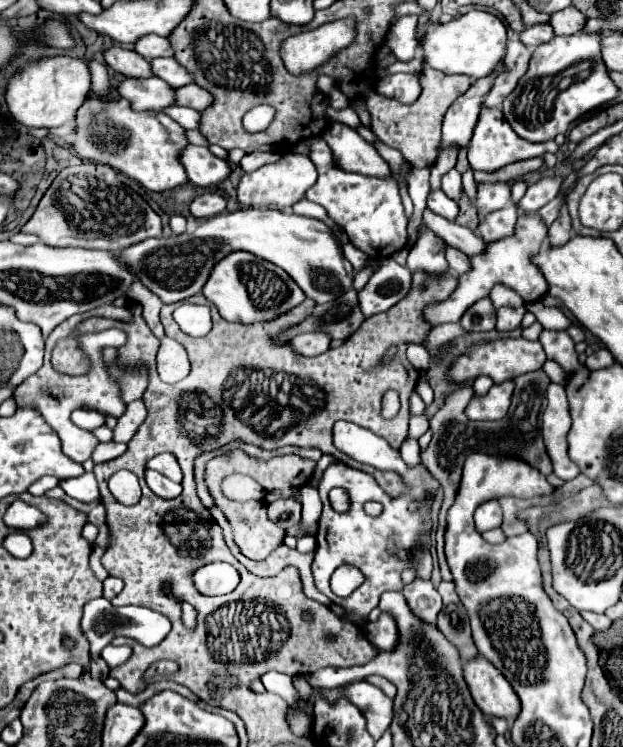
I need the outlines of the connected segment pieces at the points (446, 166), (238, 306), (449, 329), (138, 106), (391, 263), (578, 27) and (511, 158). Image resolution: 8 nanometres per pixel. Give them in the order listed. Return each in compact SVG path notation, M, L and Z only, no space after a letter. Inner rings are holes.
M446 147L446 151L440 151L438 161L432 167L432 177L430 177L430 185L434 189L440 187L440 177L456 165L456 155L458 155L458 147Z
M234 251L226 255L222 261L214 265L214 271L210 271L210 277L202 289L204 297L214 303L220 311L220 315L226 321L234 323L256 323L256 321L270 321L298 303L306 299L302 289L292 281L292 277L282 271L280 267L272 265L270 261L258 259L256 255L250 255L246 251ZM240 275L250 275L252 279L246 279L246 283L240 279Z
M448 323L448 325L440 325L440 327L434 327L430 331L430 335L426 335L426 343L422 343L426 349L434 349L434 347L440 347L448 341L452 341L454 337L466 333L458 323Z
M126 77L118 83L118 95L128 99L134 111L146 111L146 109L162 111L164 107L174 103L174 89L168 87L158 77L150 77L150 79Z
M392 257L384 259L366 287L358 293L364 317L382 313L396 305L410 291L410 281L410 271L406 267L398 265Z
M566 7L554 15L550 15L550 25L554 29L554 35L574 35L582 31L586 17L576 11L574 7Z
M482 107L478 125L474 129L474 137L468 143L468 161L474 171L496 171L506 167L508 163L532 159L532 157L542 157L544 153L558 153L558 145L554 141L544 141L544 143L530 143L520 139L508 121L504 119L500 109L486 109Z

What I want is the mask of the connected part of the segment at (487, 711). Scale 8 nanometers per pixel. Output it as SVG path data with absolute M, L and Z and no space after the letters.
M482 655L464 663L464 679L474 703L488 717L510 717L520 713L520 699L506 677Z

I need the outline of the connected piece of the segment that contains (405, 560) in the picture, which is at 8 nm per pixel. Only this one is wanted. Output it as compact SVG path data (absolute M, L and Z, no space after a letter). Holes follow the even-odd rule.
M344 463L330 465L318 481L318 491L320 491L324 509L322 509L322 515L318 521L318 531L316 531L318 549L316 549L316 557L312 563L314 581L316 581L316 587L332 603L336 603L352 613L350 617L344 617L344 619L348 619L356 625L362 625L362 621L368 617L368 613L378 605L382 593L400 591L400 587L402 587L400 573L406 567L412 567L412 563L414 563L412 549L418 545L420 533L430 533L430 519L428 519L424 507L420 507L420 511L412 515L412 513L408 513L408 503L410 503L410 499L422 499L428 489L438 489L440 487L438 481L422 465L408 469L408 473L402 479L404 479L406 491L400 497L390 497L386 491L382 491L382 487L376 483L376 479L372 475L352 469ZM334 487L344 489L350 497L350 507L344 513L326 509L326 495ZM366 501L382 503L382 507L384 507L382 513L378 517L370 517L364 511ZM342 565L358 567L366 577L366 581L348 597L336 597L330 589L330 577Z

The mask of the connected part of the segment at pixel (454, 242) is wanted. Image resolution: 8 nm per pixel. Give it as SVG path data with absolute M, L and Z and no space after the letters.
M424 211L424 223L442 239L446 239L446 243L450 247L460 249L462 253L470 255L482 255L482 251L486 249L486 243L482 239L478 239L478 235L454 221L448 221L444 217L434 215L432 211Z

